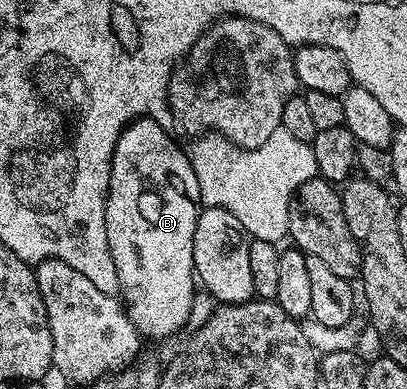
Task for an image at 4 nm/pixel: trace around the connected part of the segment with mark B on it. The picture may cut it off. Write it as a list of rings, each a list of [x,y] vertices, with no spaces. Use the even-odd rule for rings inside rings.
[[[153,116],[139,117],[122,132],[112,155],[112,171],[106,196],[106,234],[112,273],[116,285],[122,288],[120,297],[126,313],[143,338],[170,337],[178,332],[181,334],[186,327],[188,311],[192,311],[192,299],[196,292],[192,239],[202,199],[198,177],[194,173],[189,152],[185,148],[181,149],[158,121],[161,120]]]

